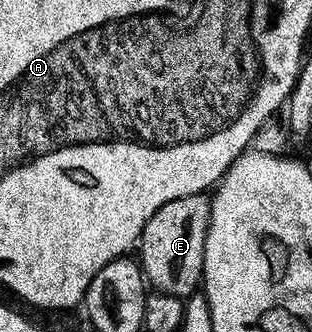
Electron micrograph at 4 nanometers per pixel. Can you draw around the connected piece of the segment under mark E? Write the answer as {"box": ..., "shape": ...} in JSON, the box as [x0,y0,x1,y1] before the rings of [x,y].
{"box":[139,194,210,298],"shape":[[[205,194],[175,198],[159,206],[159,210],[155,210],[155,214],[151,214],[149,221],[141,228],[139,263],[144,279],[158,293],[188,298],[198,291],[203,280],[201,267],[205,257],[210,203],[210,197]]]}

